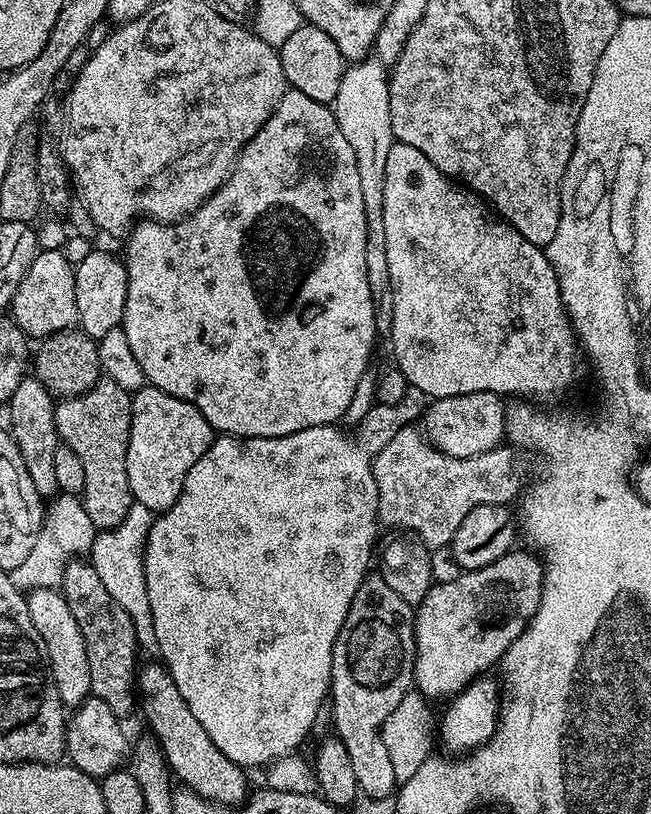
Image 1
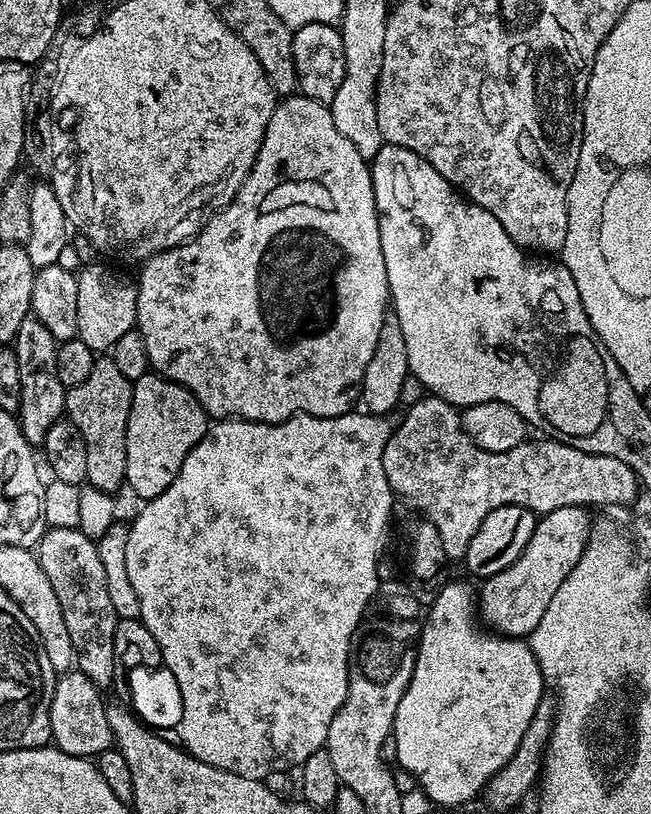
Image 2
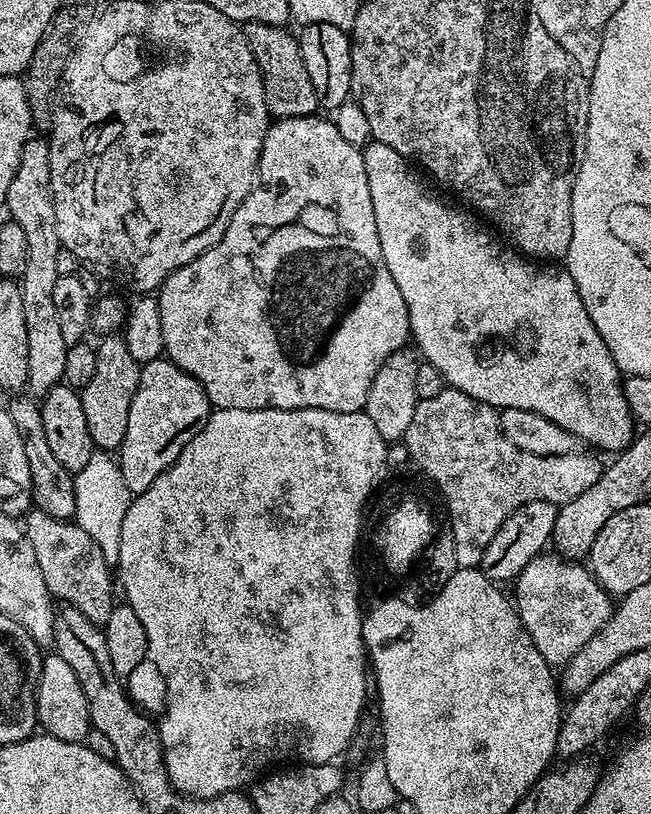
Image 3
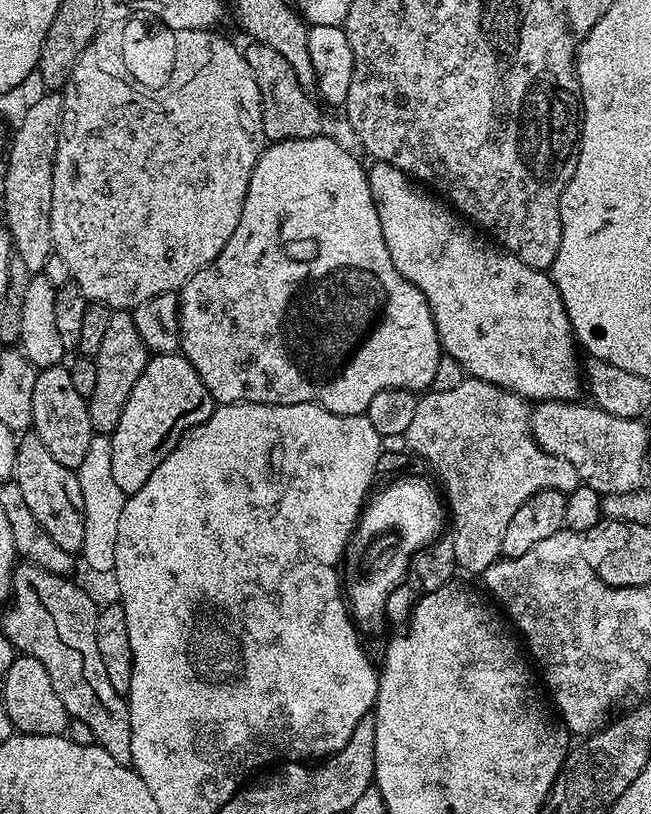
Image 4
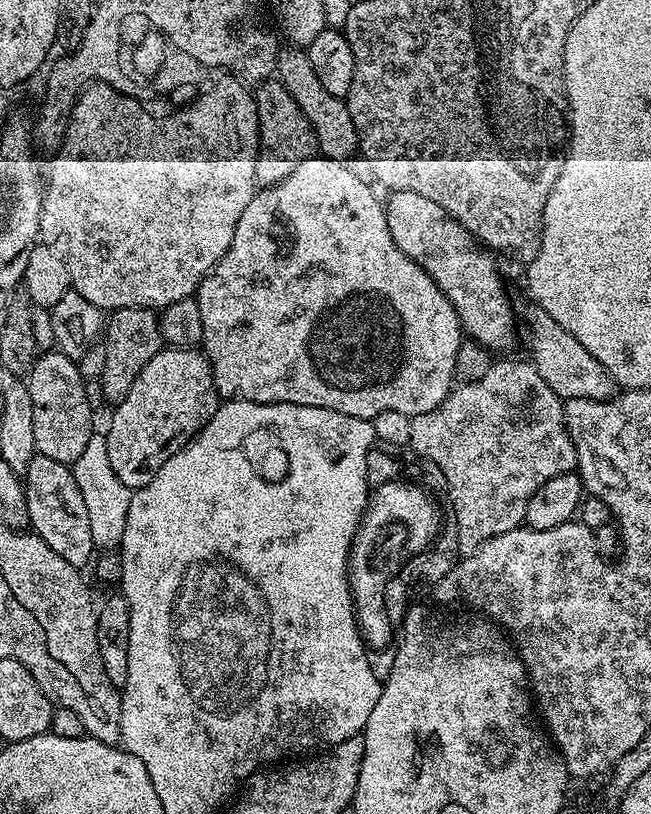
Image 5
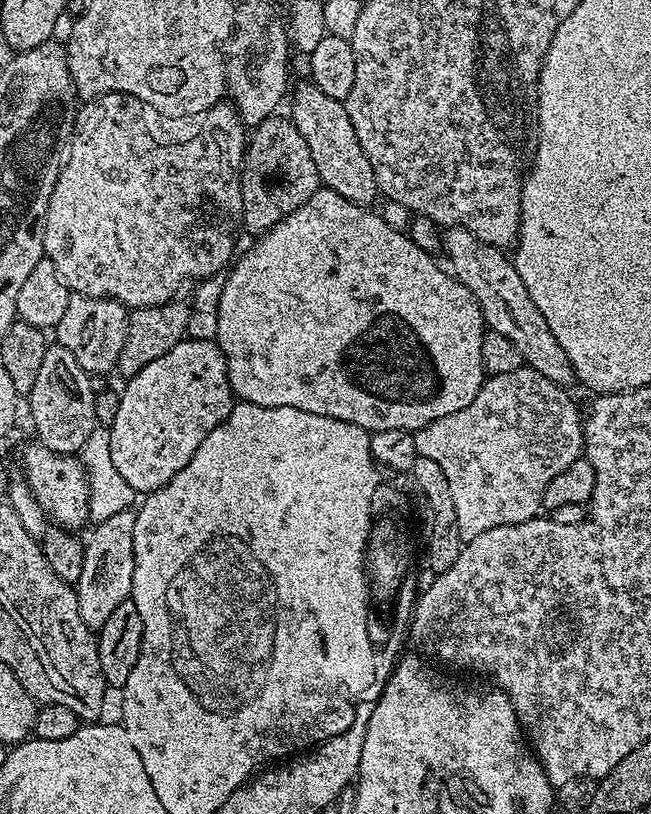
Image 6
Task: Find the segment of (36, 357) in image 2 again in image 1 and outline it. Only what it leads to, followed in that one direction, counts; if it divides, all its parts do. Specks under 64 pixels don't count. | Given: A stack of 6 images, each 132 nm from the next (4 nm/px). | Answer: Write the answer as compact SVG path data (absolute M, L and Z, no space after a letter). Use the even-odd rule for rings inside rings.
M35 378L18 382L18 390L14 390L6 405L12 437L16 440L22 460L26 462L26 470L30 470L30 480L42 498L52 498L58 492L54 482L54 450L62 441L54 426L56 405L57 401L46 390L46 386L42 386L42 382Z

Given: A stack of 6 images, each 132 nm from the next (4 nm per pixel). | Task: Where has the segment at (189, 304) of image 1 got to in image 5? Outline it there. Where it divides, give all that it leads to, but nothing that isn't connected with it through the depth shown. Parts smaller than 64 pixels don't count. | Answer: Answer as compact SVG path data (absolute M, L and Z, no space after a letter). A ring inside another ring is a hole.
M317 154L306 158L292 174L277 184L261 187L250 206L242 210L238 226L234 226L234 242L230 242L230 250L226 250L223 258L196 287L194 299L202 313L202 351L212 365L214 386L221 401L249 400L259 404L318 406L350 418L372 421L384 410L398 410L398 414L410 417L426 414L438 407L452 391L456 380L454 362L458 359L458 346L462 339L458 314L450 298L438 290L438 282L434 282L434 278L430 278L430 274L426 274L426 270L417 266L405 252L398 250L394 238L390 238L390 226L386 226L382 200L372 193L373 185L348 166L345 161Z

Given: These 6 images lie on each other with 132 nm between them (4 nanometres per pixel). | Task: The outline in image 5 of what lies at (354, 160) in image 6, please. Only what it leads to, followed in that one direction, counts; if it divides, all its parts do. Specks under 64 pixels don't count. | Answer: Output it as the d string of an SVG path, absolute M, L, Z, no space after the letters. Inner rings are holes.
M303 47L285 48L285 52L283 49L276 57L278 79L284 84L290 97L294 98L306 118L310 120L314 134L317 135L319 155L342 161L347 161L348 156L355 157L358 152L358 141L347 103L322 87L322 81L317 77L314 66L310 66L310 58Z

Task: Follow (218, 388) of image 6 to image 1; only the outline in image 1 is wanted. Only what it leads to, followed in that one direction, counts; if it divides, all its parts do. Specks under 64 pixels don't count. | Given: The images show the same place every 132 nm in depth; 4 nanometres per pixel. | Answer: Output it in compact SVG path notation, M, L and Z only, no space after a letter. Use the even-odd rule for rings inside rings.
M151 386L137 390L132 396L132 425L126 454L126 474L130 478L133 501L148 507L154 514L165 512L170 506L174 506L186 482L186 474L190 474L190 466L194 466L194 462L198 462L198 458L206 454L213 439L214 430L210 422L206 422L206 418L190 402Z

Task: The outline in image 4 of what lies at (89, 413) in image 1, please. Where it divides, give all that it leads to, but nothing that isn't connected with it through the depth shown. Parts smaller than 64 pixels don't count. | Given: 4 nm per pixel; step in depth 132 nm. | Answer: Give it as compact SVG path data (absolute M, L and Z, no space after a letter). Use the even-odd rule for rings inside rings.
M116 310L104 324L104 333L100 336L100 345L96 348L94 359L98 378L94 385L94 394L87 396L92 431L96 434L110 434L118 426L118 418L122 418L122 410L126 410L126 398L130 398L130 390L134 390L134 382L138 382L138 374L148 364L150 353L138 334L138 326L134 326L131 311Z

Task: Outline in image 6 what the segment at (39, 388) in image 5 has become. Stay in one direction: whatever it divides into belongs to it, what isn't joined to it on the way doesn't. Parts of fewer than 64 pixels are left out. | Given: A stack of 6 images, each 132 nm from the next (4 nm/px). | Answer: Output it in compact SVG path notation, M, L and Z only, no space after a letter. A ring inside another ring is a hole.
M52 342L42 358L42 370L34 382L34 390L26 398L32 411L32 424L36 427L35 439L50 450L67 456L79 453L83 444L98 425L95 418L97 389L92 388L93 377L78 366L78 358L66 346Z

